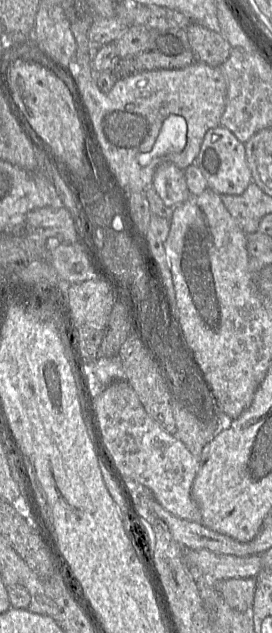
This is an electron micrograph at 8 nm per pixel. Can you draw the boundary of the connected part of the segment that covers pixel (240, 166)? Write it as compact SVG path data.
M221 125L206 132L194 164L207 180L208 188L219 195L241 195L252 182L251 170L246 161L245 144Z

